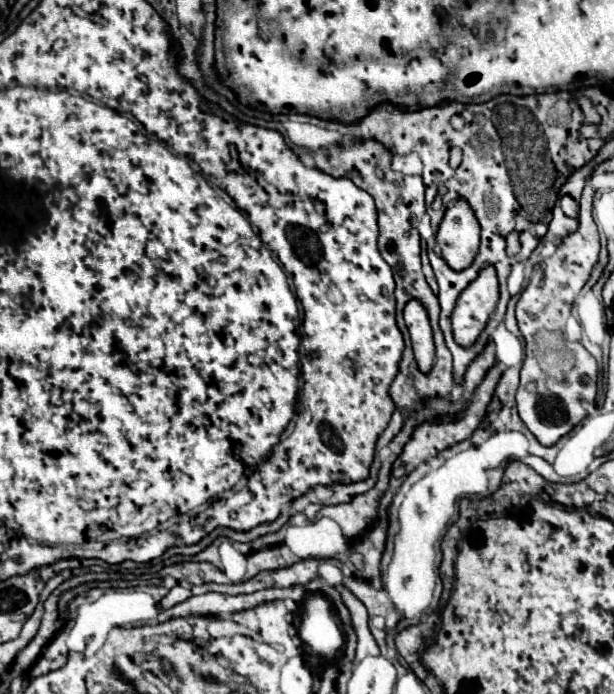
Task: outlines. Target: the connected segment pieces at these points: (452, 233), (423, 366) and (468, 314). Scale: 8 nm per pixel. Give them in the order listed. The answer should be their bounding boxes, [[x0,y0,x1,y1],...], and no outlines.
[[435,202,479,272],[405,302,435,374],[451,266,499,348]]

